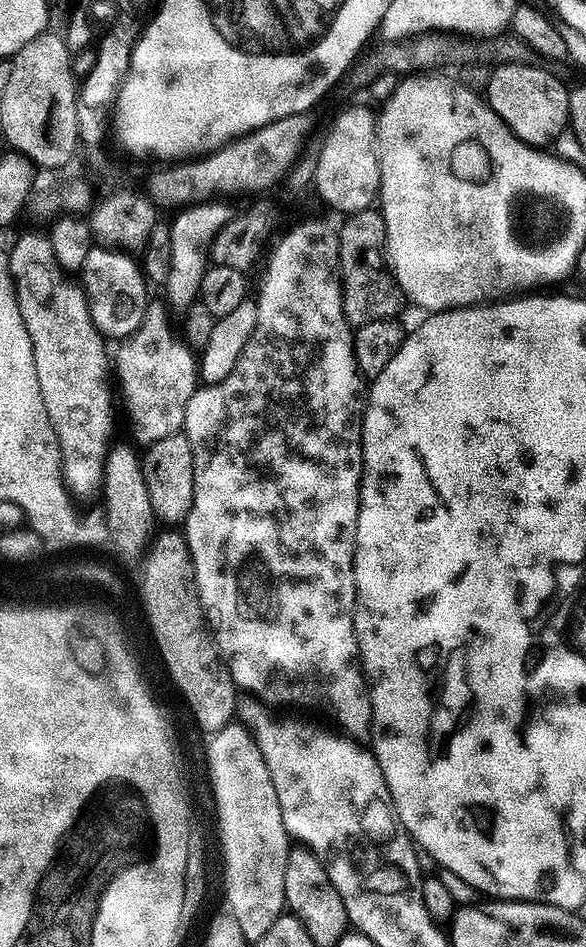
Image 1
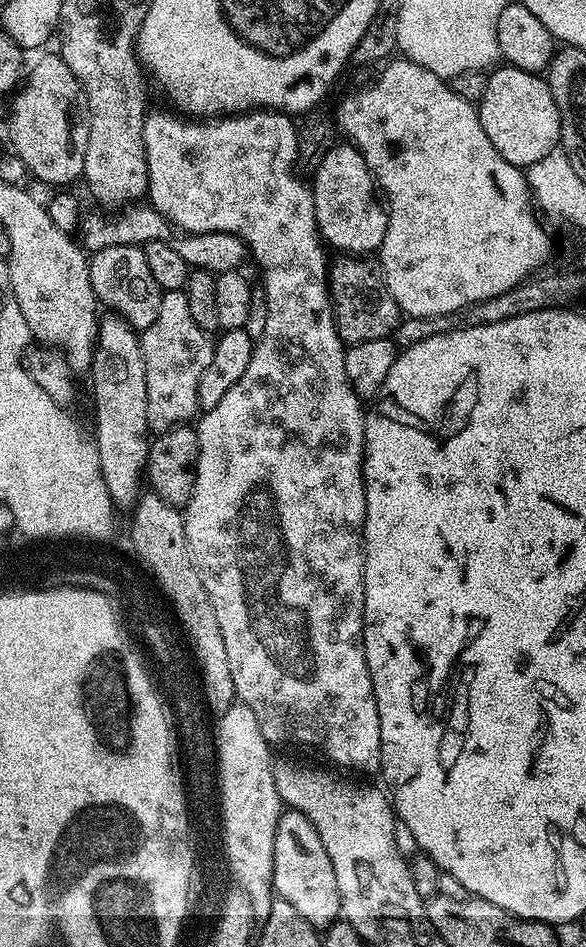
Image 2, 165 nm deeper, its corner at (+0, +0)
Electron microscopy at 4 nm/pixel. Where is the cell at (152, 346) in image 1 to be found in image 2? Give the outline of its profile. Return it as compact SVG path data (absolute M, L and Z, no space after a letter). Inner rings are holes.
M184 291L164 292L160 297L158 306L158 318L150 322L139 333L142 346L142 358L146 362L146 414L148 415L148 427L153 433L167 432L170 428L183 425L192 415L197 415L200 403L198 402L198 382L206 366L210 366L212 357L213 337L194 322L190 315L190 302L186 302Z

